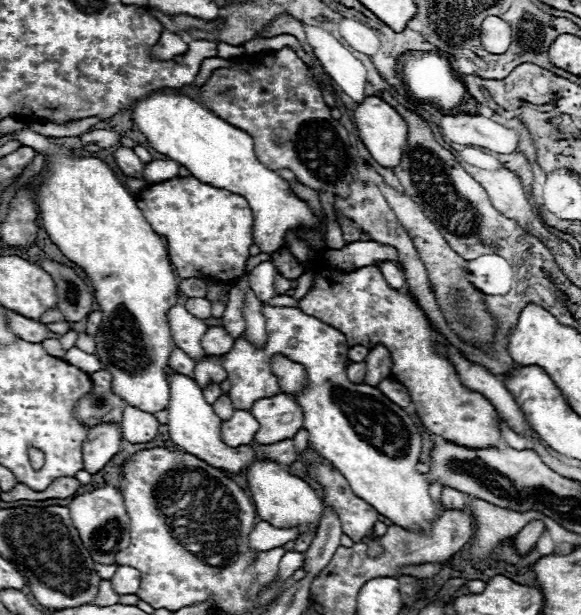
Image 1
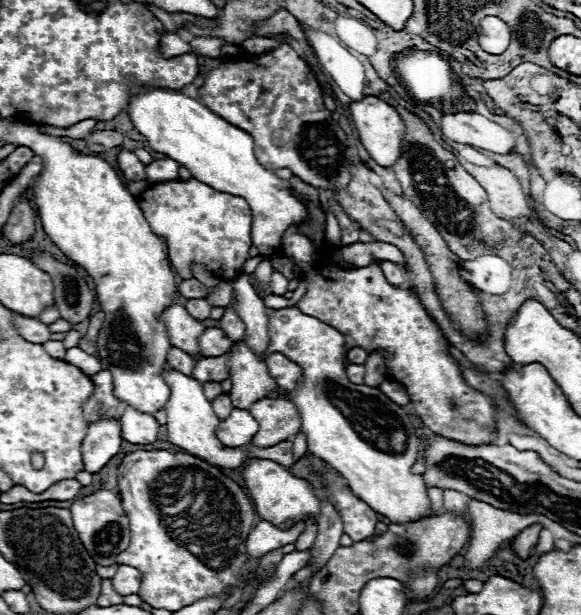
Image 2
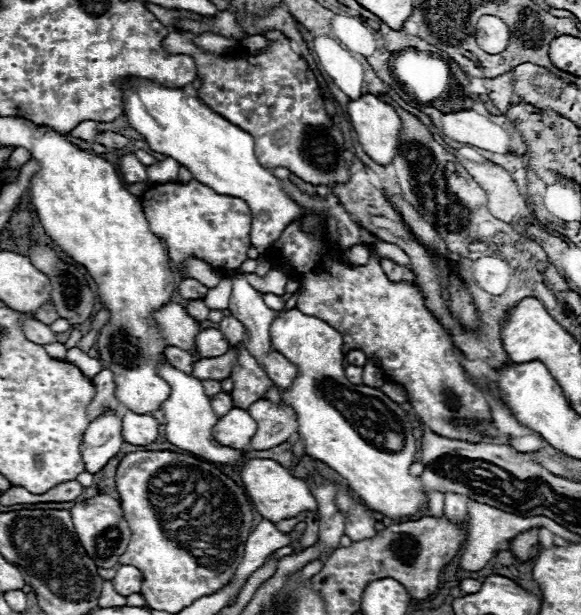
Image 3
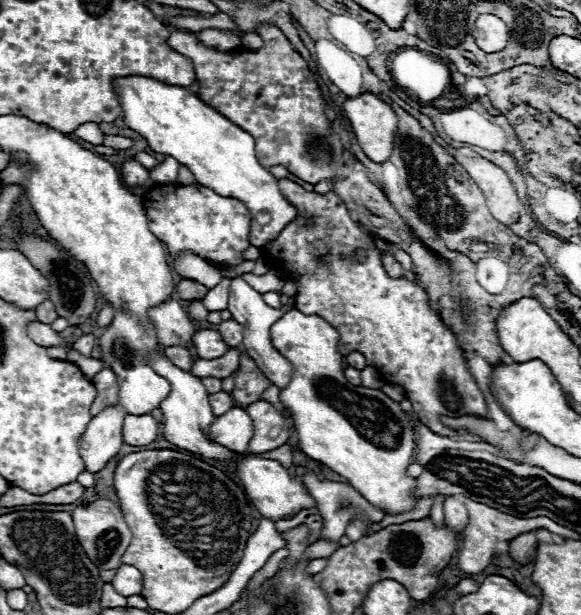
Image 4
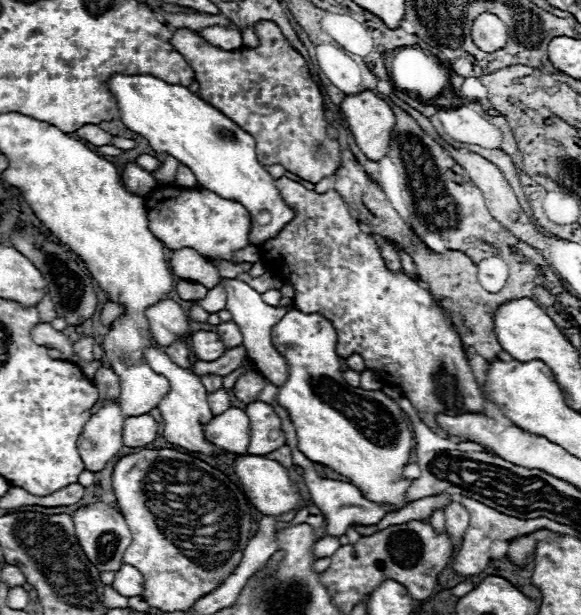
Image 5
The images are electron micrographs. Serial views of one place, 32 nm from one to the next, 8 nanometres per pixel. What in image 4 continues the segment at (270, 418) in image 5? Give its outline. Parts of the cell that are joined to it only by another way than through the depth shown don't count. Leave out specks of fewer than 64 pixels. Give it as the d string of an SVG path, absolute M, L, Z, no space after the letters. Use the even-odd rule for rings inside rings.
M264 400L252 402L246 408L246 412L254 422L254 436L248 444L248 452L262 454L262 452L270 452L270 450L286 444L286 440L288 440L286 424L294 426L290 412L286 416L282 416L270 402L264 402Z

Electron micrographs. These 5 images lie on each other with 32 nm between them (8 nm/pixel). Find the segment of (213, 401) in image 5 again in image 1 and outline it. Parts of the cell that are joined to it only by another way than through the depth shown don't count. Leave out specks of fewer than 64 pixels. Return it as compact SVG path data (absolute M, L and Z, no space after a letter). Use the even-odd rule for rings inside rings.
M222 394L212 406L214 406L216 414L218 414L222 420L228 420L228 418L234 414L234 406L232 406L232 402L230 402L230 398L228 398L226 394Z

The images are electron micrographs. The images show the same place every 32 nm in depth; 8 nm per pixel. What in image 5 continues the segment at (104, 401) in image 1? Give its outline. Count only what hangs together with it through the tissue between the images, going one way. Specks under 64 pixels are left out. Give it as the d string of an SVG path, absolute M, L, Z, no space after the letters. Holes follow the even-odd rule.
M100 366L100 368L96 370L94 382L96 382L96 388L100 390L100 402L96 402L96 406L92 408L92 412L96 412L96 410L102 406L104 400L116 400L118 394L120 394L120 386L118 386L120 380L116 378L116 374L114 374L112 368Z

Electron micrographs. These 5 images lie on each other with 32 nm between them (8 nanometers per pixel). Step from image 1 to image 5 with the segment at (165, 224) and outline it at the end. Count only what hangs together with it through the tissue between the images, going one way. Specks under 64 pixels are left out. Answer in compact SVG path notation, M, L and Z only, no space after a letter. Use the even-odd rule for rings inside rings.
M158 186L146 196L150 230L160 238L170 250L192 248L206 258L222 258L232 262L232 252L248 246L250 214L248 210L234 202L220 198L206 188L178 188L178 186Z

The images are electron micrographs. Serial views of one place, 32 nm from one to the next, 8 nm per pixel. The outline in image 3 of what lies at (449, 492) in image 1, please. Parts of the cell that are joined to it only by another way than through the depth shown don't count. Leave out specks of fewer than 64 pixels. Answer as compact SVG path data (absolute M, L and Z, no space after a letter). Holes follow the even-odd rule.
M446 494L444 498L444 516L452 518L456 524L464 524L468 518L466 512L466 498L460 494Z

